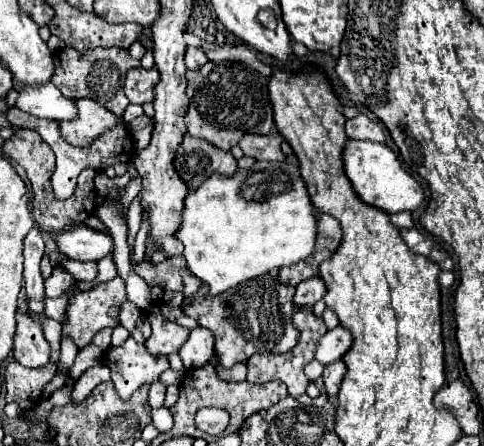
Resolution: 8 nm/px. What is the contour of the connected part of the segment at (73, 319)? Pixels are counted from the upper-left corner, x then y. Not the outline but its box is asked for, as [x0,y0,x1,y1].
[62,277,126,349]

